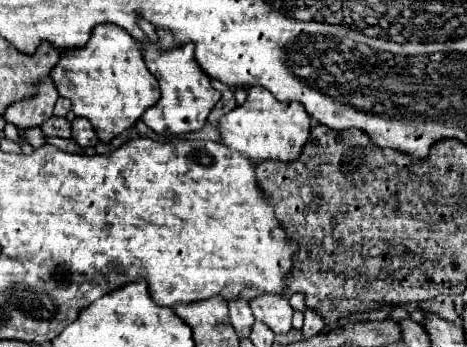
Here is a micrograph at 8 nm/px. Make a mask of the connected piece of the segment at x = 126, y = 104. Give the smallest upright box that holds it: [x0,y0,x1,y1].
[51,24,159,144]

